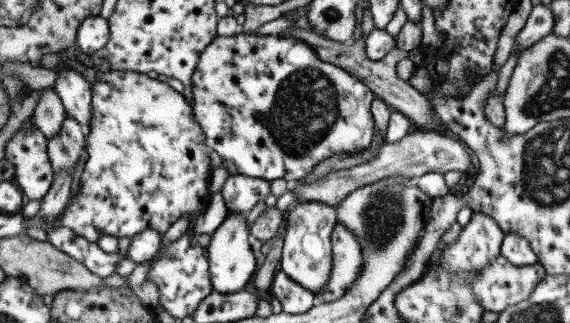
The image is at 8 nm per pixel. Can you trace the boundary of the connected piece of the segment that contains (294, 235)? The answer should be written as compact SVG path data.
M320 201L297 203L287 213L288 220L281 258L281 270L298 285L308 289L315 296L323 293L324 287L332 275L332 229L337 223L338 205L326 205Z

